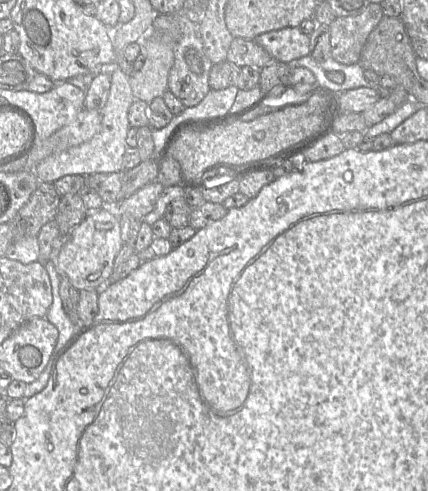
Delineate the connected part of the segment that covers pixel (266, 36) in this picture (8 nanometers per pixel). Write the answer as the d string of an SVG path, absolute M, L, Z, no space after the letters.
M286 27L266 32L253 39L263 47L274 60L287 64L310 54L310 35L304 34L298 27Z

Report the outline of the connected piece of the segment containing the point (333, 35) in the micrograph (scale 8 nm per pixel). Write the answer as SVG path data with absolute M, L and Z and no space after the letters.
M370 2L358 15L337 17L329 26L331 57L345 65L358 63L370 33L384 16L381 5Z

